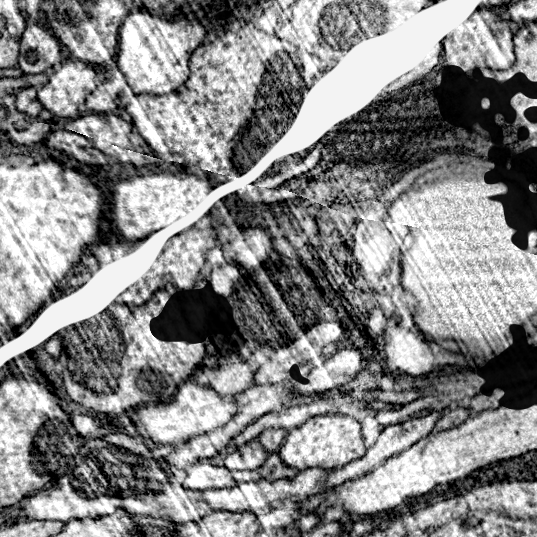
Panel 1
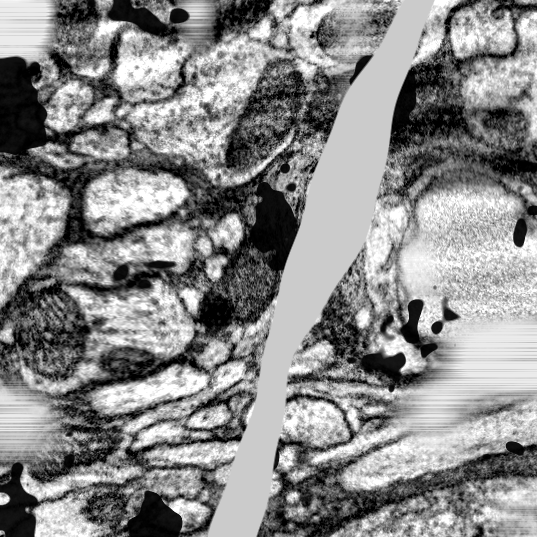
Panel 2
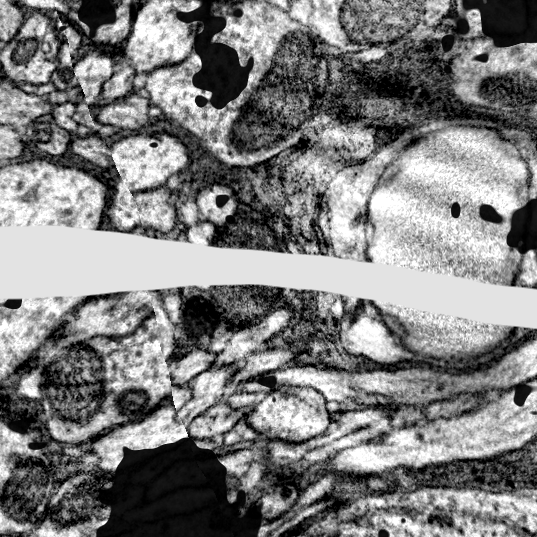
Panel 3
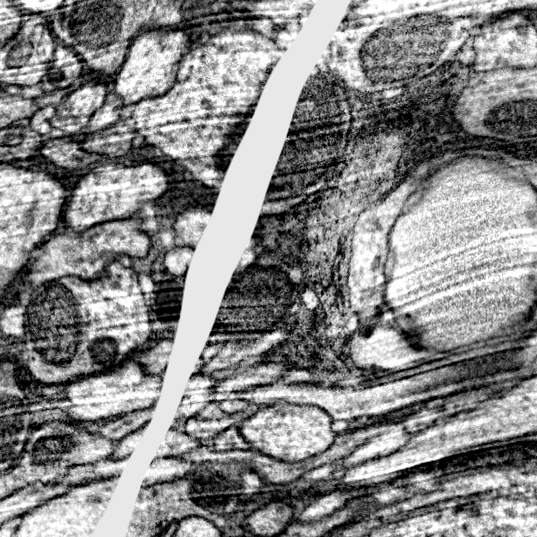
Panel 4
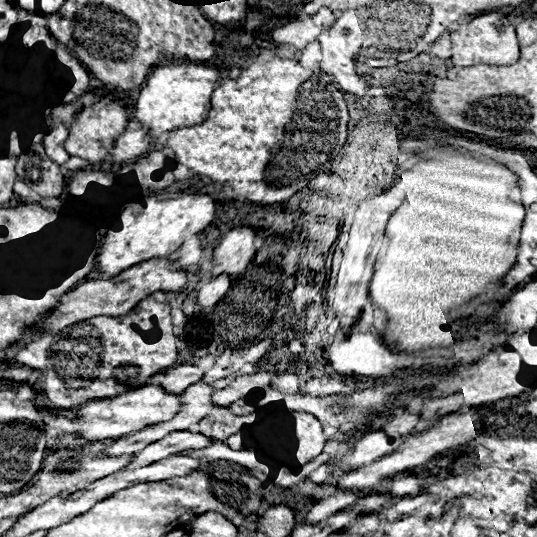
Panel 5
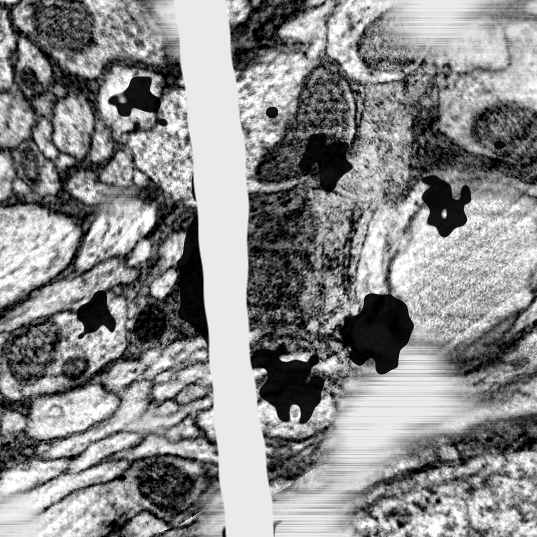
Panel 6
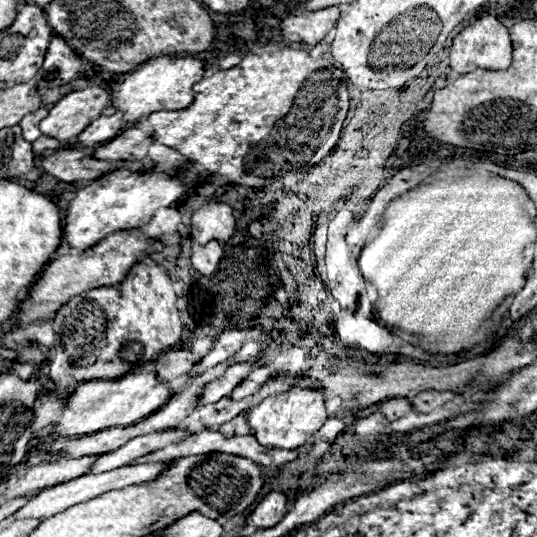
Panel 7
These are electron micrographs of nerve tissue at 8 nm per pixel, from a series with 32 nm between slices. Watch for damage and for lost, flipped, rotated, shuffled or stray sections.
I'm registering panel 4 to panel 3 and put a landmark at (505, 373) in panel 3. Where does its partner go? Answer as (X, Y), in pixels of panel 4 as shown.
(526, 356)

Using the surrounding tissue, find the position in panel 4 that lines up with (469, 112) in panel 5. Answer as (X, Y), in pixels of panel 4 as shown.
(488, 120)

